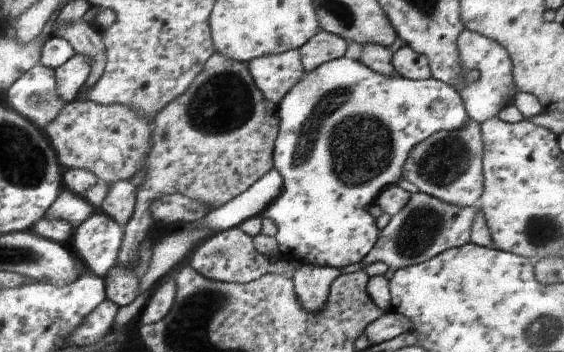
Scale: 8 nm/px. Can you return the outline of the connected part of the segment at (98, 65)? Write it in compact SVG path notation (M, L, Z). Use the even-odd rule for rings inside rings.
M83 20L67 27L58 27L54 22L48 32L69 41L76 54L86 55L92 64L86 86L93 86L102 76L107 61L101 30Z

